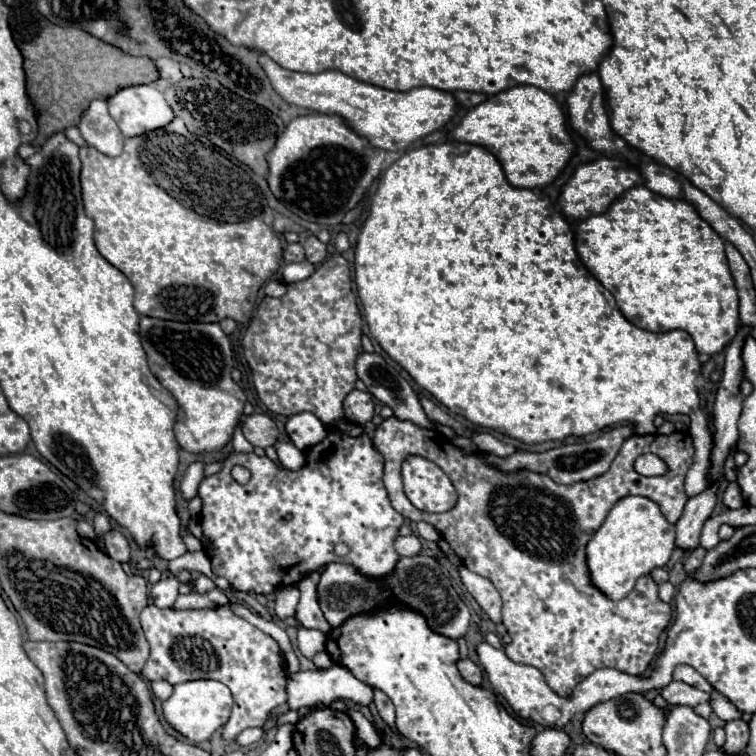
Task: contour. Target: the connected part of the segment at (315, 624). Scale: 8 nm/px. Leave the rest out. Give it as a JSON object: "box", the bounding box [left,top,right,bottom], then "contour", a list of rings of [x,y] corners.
{"box":[296,566,330,634],"contour":[[[326,566],[318,568],[316,572],[310,572],[304,580],[300,580],[298,590],[300,590],[300,602],[296,608],[296,620],[304,626],[304,628],[316,628],[316,630],[324,630],[324,634],[328,634],[330,624],[326,622],[320,604],[318,604],[318,594],[316,594],[316,584],[320,582],[320,576],[324,572]]]}

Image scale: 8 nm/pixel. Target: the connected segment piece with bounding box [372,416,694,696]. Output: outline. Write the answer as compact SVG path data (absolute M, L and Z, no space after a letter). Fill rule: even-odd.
M398 418L384 420L372 438L378 452L384 456L384 486L388 490L388 496L392 500L392 506L408 520L412 522L430 522L444 540L452 546L456 556L462 560L462 564L488 578L502 596L502 622L512 636L512 642L504 648L510 660L518 664L530 664L538 668L548 686L560 694L570 696L576 684L580 684L586 676L590 676L594 670L600 668L616 668L620 672L644 672L650 662L654 660L658 652L658 640L664 628L672 620L672 608L658 598L658 584L650 576L642 576L634 590L628 594L628 600L612 602L608 596L604 596L596 586L590 582L588 566L586 566L586 544L594 536L594 532L602 526L606 514L612 510L612 506L626 496L644 496L654 500L664 518L668 522L676 522L682 516L684 502L688 500L684 494L684 476L692 464L694 448L690 434L674 432L670 436L630 436L624 446L620 448L616 460L612 462L610 470L598 478L576 482L570 486L556 484L550 476L528 472L528 470L516 470L516 472L500 472L498 468L488 466L480 454L464 454L462 450L454 448L448 438L444 438L436 430L424 430L418 428L412 422L402 422ZM642 454L656 454L660 456L668 472L664 476L642 476L634 470L634 460ZM408 456L422 456L426 460L432 460L438 464L446 476L452 480L458 500L456 506L444 516L430 516L428 512L418 510L410 504L410 500L404 494L402 488L402 462Z

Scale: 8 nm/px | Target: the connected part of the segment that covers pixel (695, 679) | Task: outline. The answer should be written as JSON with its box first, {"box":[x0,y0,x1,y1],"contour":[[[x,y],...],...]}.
{"box":[674,664,712,692],"contour":[[[686,664],[676,666],[676,670],[674,670],[674,680],[686,682],[686,684],[690,684],[690,686],[696,686],[696,688],[704,690],[704,692],[712,692],[712,686],[710,686],[692,666],[686,666]]]}

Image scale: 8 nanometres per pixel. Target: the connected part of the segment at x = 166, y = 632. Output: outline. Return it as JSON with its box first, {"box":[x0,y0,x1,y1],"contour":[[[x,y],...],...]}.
{"box":[140,604,288,740],"contour":[[[150,604],[142,610],[140,624],[150,644],[150,658],[142,668],[146,680],[166,680],[170,684],[218,680],[230,688],[234,704],[232,714],[222,728],[224,740],[236,740],[246,728],[262,728],[270,712],[286,704],[288,672],[280,656],[280,646],[272,636],[238,618],[228,604],[210,610],[178,612]]]}

